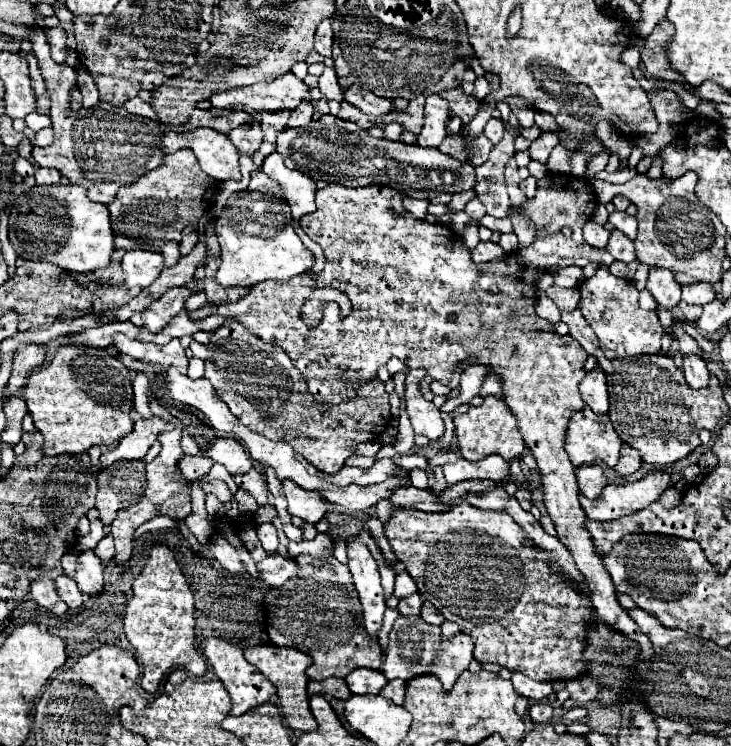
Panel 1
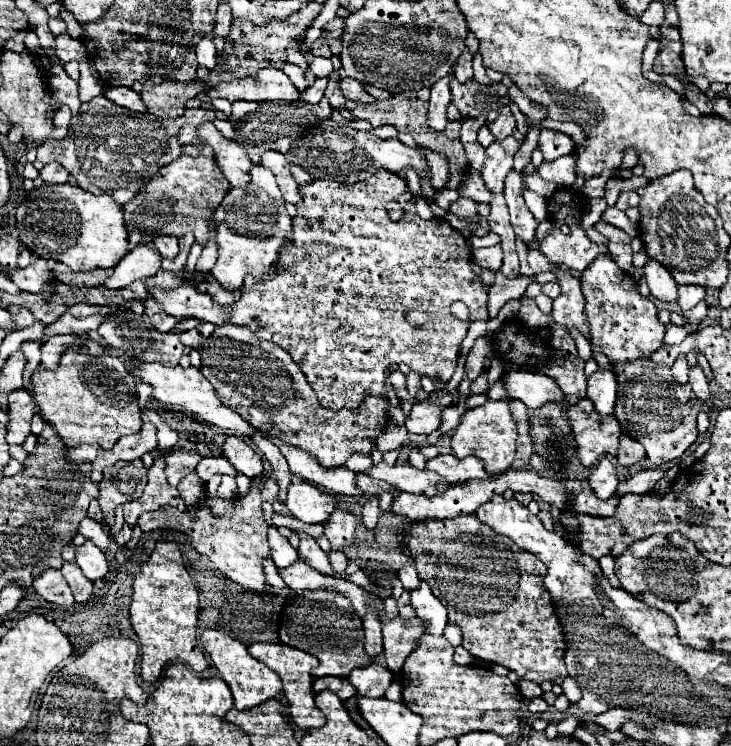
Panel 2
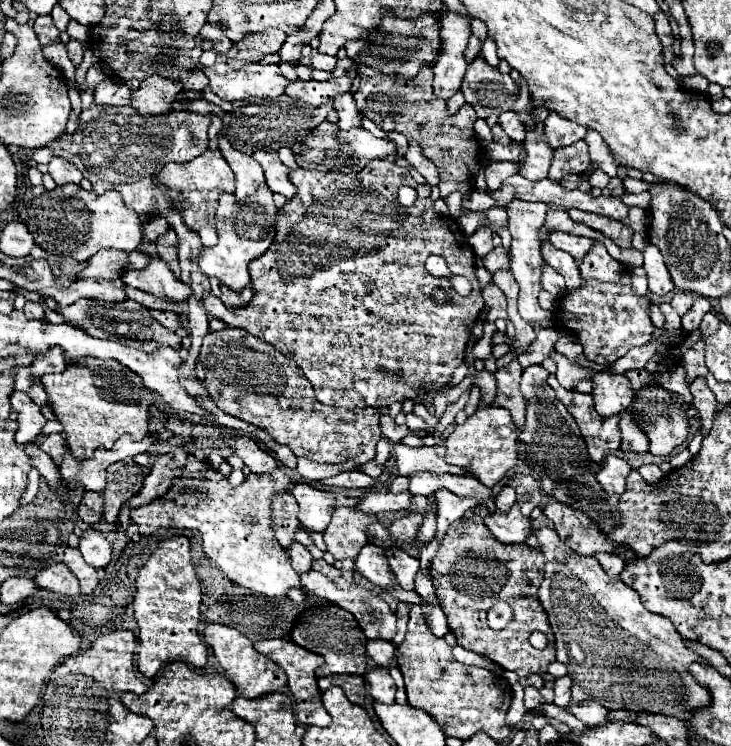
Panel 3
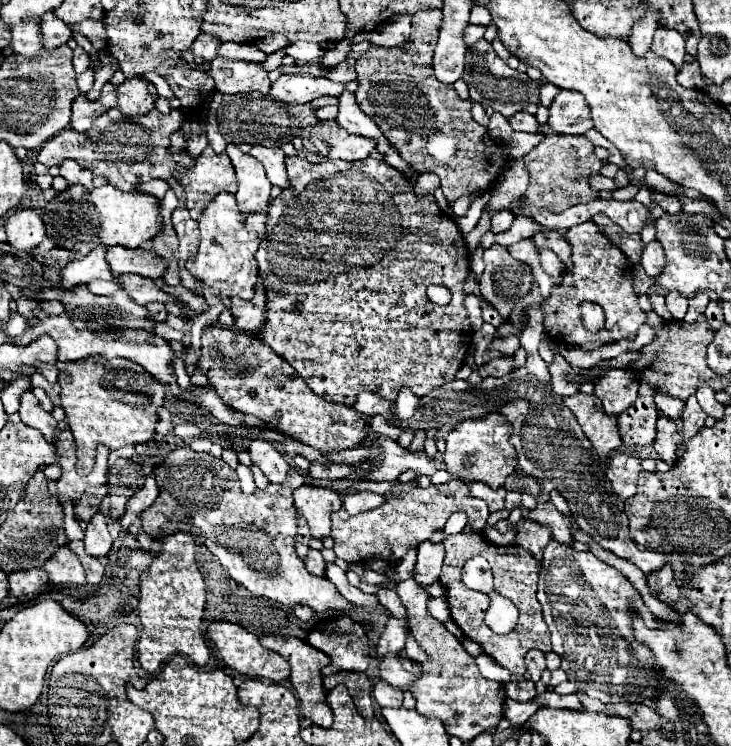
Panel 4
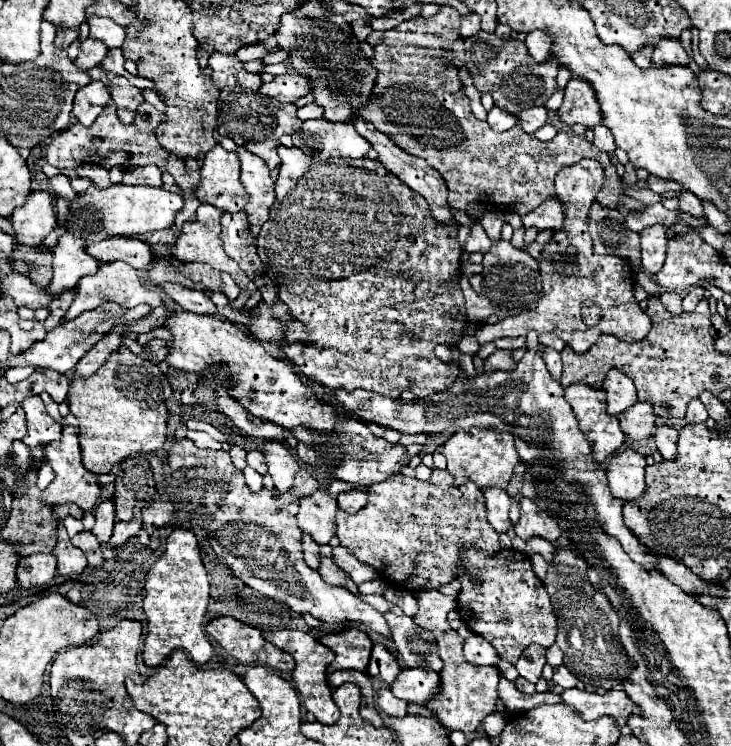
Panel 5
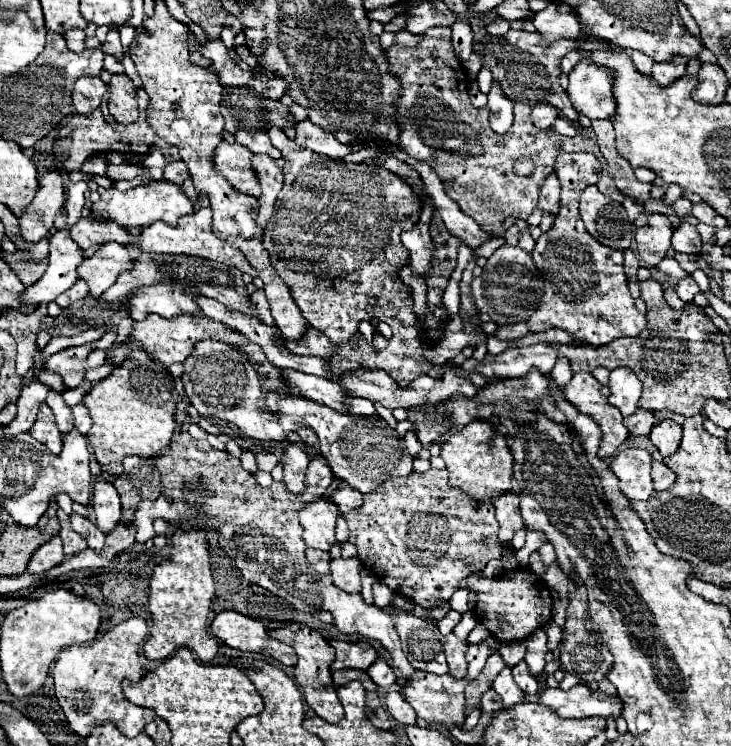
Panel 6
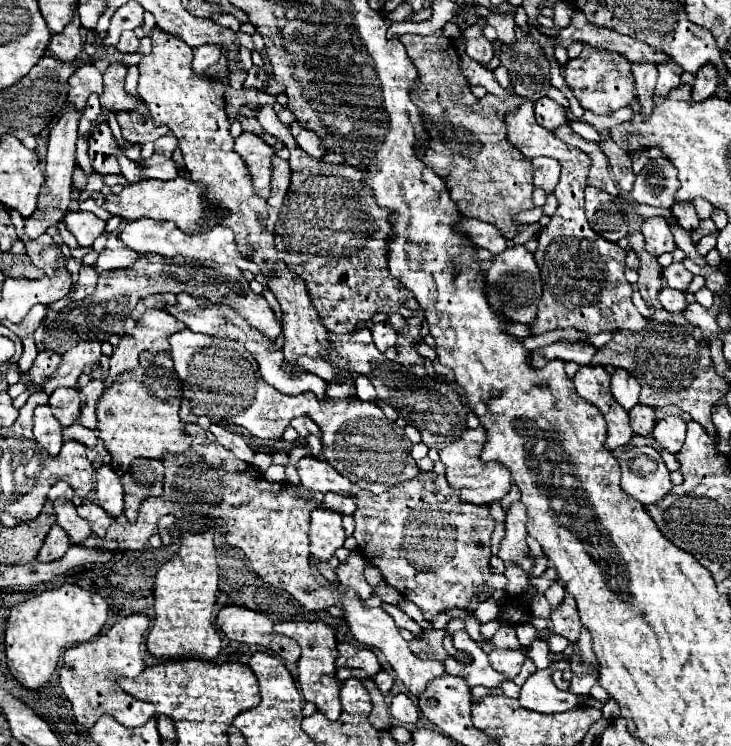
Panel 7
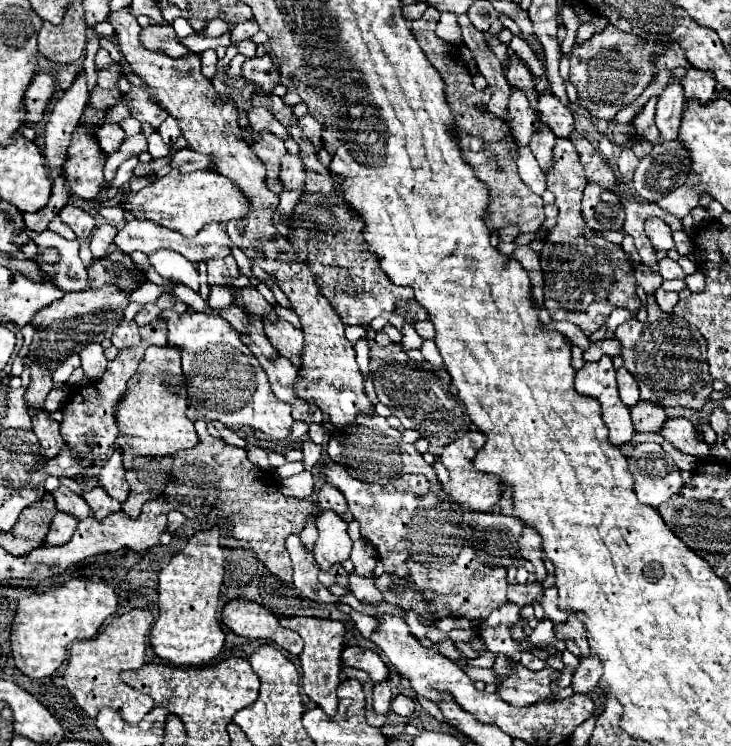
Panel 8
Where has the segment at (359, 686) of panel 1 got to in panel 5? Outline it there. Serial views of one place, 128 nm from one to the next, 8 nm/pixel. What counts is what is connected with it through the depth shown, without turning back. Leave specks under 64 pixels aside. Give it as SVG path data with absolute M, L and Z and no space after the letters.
M390 688L378 690L378 706L390 716L404 716L406 714L406 702L396 698Z

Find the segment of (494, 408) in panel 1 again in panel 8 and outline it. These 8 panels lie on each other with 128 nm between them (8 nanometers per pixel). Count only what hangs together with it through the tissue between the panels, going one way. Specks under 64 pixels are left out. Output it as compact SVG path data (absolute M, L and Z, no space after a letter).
M480 430L474 432L466 432L462 438L454 440L452 444L448 444L442 454L440 454L440 462L446 466L446 470L450 472L450 484L448 484L448 494L454 498L456 504L460 504L464 510L474 510L474 512L488 512L502 496L502 482L496 474L484 474L480 470L474 468L472 464L472 456L476 456L476 452L484 446L486 436Z

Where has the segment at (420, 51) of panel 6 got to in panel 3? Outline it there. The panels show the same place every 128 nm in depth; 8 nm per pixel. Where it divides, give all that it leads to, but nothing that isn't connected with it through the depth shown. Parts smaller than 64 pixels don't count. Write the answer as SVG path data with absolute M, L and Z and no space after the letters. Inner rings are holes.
M358 68L362 78L358 92L354 92L354 102L360 114L370 118L384 132L396 130L408 140L420 142L424 156L428 156L440 170L440 198L452 192L468 194L474 188L478 168L480 168L480 144L474 134L476 112L470 104L464 104L458 114L448 114L446 102L432 96L432 70L422 68L420 76L414 80L400 80L398 76L384 76L374 68ZM580 140L568 148L558 148L554 152L554 160L552 160L548 178L554 182L560 182L566 174L584 172L588 166L590 166L588 146L586 146L586 142Z

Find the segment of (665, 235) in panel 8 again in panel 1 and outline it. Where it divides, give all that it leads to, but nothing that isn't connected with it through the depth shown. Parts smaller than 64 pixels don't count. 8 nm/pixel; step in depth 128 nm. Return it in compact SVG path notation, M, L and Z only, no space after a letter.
M652 268L650 270L646 288L652 294L652 298L658 302L660 308L674 310L680 302L680 286L672 278L672 272L668 272L664 268L658 268L658 270Z

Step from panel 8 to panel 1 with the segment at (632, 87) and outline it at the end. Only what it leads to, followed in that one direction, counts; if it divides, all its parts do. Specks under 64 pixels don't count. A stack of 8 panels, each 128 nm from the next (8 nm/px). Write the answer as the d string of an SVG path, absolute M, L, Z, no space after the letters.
M542 132L542 134L530 144L530 148L528 148L530 158L546 164L548 156L550 156L550 152L552 152L552 148L554 148L556 144L558 144L558 136L556 136L554 132Z

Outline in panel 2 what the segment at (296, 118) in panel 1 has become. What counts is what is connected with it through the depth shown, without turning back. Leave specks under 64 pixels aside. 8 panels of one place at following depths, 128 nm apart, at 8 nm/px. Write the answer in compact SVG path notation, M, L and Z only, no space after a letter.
M327 77L318 78L311 87L304 91L303 101L310 104L317 104L324 96L327 84Z

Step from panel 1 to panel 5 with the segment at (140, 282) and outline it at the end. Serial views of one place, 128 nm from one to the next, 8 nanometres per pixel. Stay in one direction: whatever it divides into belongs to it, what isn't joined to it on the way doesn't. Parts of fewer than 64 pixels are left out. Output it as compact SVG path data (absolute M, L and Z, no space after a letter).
M64 232L54 246L54 278L48 292L60 294L66 288L74 288L82 276L96 274L100 260L86 252L88 242L78 240L74 234Z

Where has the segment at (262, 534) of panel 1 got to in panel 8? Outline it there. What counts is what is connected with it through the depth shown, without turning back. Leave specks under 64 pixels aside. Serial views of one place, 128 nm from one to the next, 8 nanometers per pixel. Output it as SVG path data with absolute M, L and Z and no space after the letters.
M356 572L348 574L348 582L350 582L350 592L362 600L362 602L372 602L372 606L382 602L382 594L376 590L374 580L366 578L366 576L358 576Z

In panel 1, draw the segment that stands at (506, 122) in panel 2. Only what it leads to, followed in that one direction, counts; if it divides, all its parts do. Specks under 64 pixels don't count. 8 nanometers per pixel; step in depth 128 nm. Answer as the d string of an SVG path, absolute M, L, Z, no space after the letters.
M490 118L486 128L484 128L484 136L492 142L492 144L498 144L502 140L502 134L504 134L504 124L502 120L496 120L496 118Z

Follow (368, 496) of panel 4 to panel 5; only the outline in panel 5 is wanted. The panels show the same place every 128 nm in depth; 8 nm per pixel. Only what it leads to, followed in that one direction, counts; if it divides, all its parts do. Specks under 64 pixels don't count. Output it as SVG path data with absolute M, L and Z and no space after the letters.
M350 490L350 492L338 494L338 506L340 506L340 510L344 510L344 512L348 512L348 514L354 514L354 512L362 510L366 504L368 504L366 492Z

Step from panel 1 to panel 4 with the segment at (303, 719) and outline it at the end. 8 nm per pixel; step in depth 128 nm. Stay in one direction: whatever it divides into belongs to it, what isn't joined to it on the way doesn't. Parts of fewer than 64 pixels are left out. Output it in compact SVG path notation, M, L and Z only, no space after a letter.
M264 636L260 640L260 644L276 654L280 654L282 658L288 660L292 672L290 672L290 682L292 686L296 688L296 694L298 694L298 702L300 702L300 710L302 710L302 716L312 720L316 726L322 726L322 728L328 728L332 724L332 710L328 708L326 704L326 692L324 692L324 686L322 686L322 674L320 670L328 664L328 656L324 656L324 652L312 648L310 644L306 644L304 640L300 638L294 638L294 636Z

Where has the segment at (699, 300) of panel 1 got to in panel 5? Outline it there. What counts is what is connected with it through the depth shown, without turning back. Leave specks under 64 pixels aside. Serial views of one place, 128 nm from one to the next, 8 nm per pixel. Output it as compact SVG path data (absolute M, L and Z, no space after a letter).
M664 292L660 296L660 302L664 304L664 308L674 314L674 316L680 316L682 314L682 296L676 294L676 292Z

